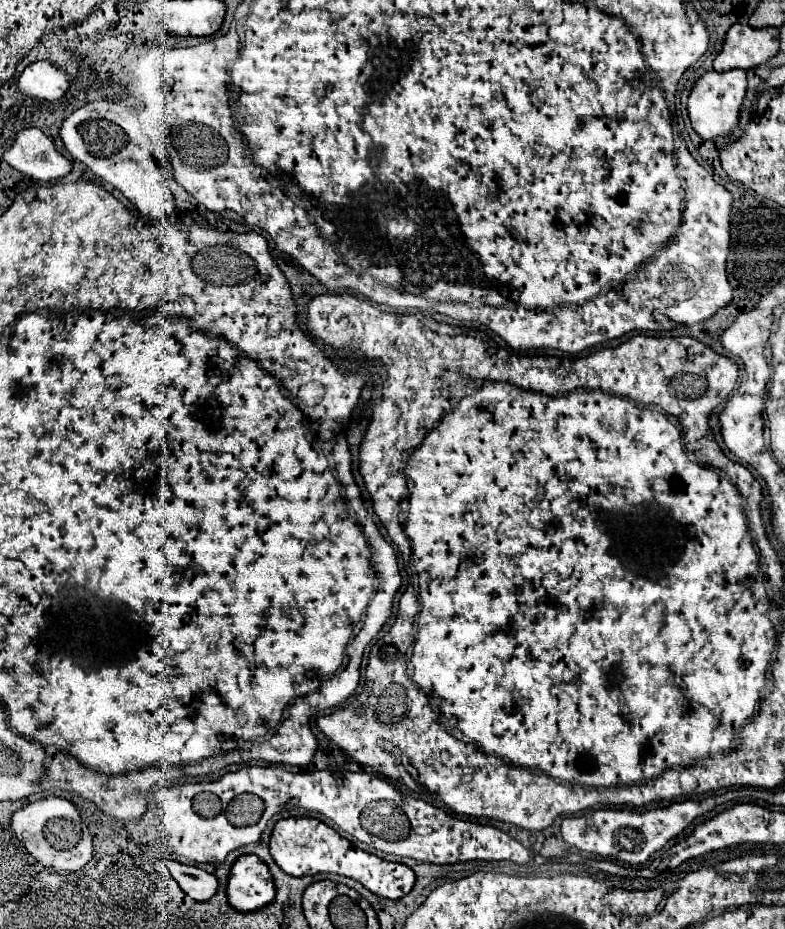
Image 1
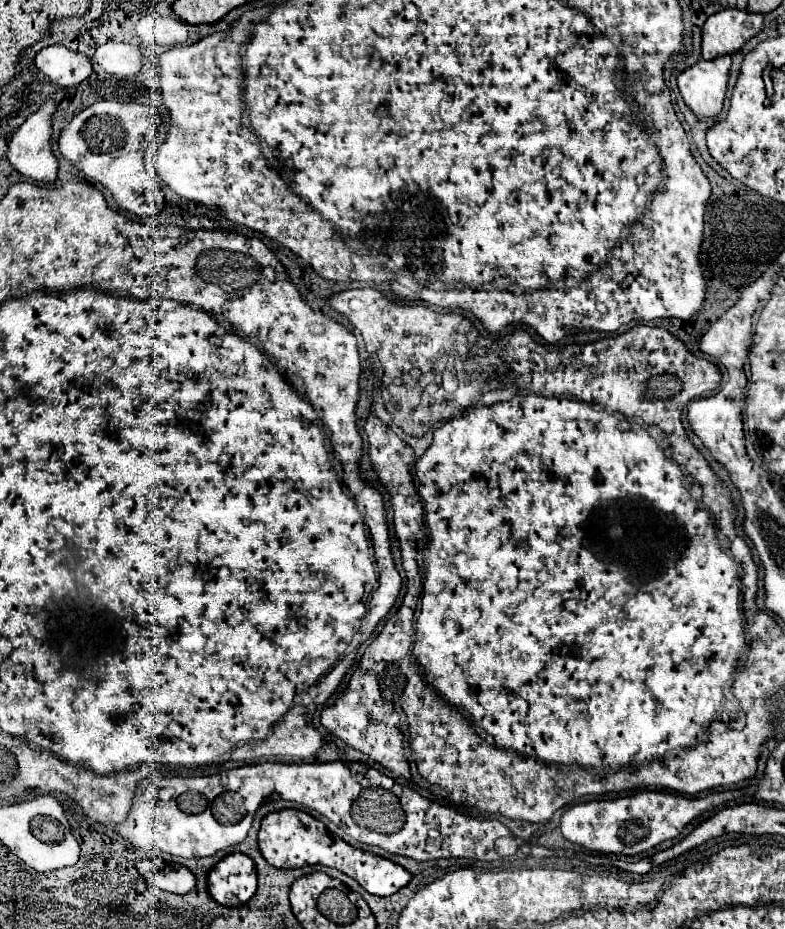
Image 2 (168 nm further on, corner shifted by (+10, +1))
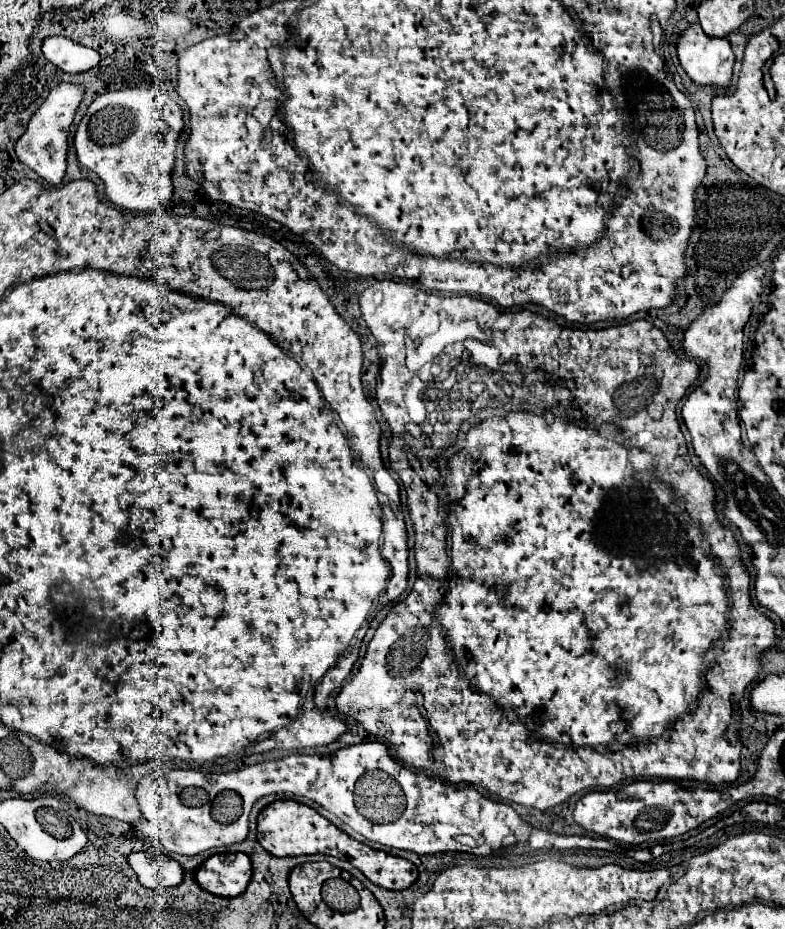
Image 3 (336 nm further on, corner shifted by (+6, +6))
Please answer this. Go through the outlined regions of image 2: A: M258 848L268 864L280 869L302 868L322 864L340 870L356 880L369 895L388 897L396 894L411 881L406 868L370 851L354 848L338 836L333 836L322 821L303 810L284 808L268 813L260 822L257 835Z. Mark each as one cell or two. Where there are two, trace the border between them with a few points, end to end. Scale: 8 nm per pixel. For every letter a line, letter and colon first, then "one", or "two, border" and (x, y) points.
A: one

